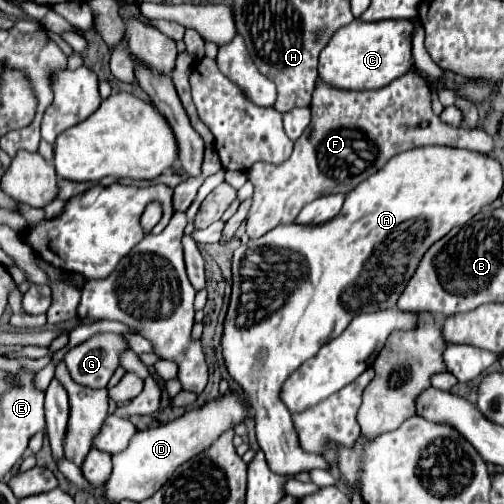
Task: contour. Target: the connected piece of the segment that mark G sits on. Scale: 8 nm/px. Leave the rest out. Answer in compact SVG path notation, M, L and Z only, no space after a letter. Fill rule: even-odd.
M95 335L65 353L63 363L75 383L91 389L103 389L119 367L119 353L125 349L127 345L121 335Z

